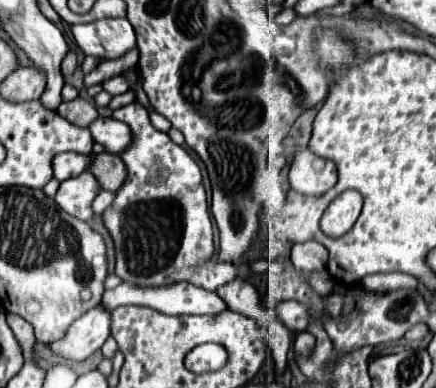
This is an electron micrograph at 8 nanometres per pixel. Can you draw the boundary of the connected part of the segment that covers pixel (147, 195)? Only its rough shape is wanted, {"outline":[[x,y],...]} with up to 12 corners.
{"outline":[[139,102],[127,180],[103,222],[139,286],[237,280],[209,262],[197,162]]}

